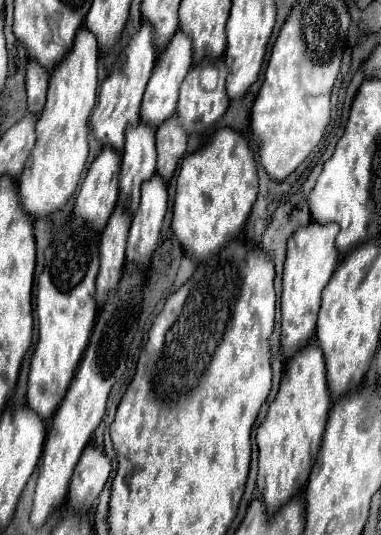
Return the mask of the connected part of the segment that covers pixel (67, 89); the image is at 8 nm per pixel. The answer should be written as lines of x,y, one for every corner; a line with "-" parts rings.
85,27
77,31
73,53
51,73
47,105
37,121
37,143
19,179
19,199
23,209
35,217
59,211
75,193
87,161
87,121
97,101
97,39

